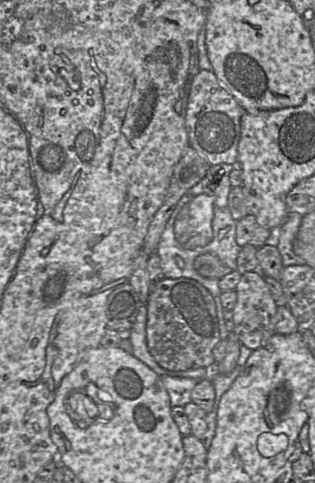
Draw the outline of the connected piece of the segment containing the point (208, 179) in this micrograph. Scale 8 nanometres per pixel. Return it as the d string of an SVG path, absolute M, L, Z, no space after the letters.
M232 164L210 166L206 176L190 188L179 200L172 212L160 238L156 253L161 261L161 268L166 278L189 278L203 285L212 295L216 303L216 312L220 330L220 338L226 340L228 331L223 315L219 287L219 279L201 276L193 266L193 262L204 253L215 254L232 271L237 269L237 256L241 247L236 242L236 223L228 206L228 195L232 188L230 172Z

